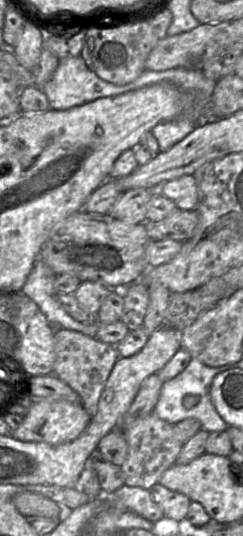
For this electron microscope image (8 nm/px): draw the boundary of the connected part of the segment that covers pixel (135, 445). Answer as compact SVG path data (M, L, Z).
M154 412L127 424L121 430L128 443L126 460L120 466L125 477L125 485L150 490L159 483L163 473L176 463L184 444L177 439L174 425L160 419Z

